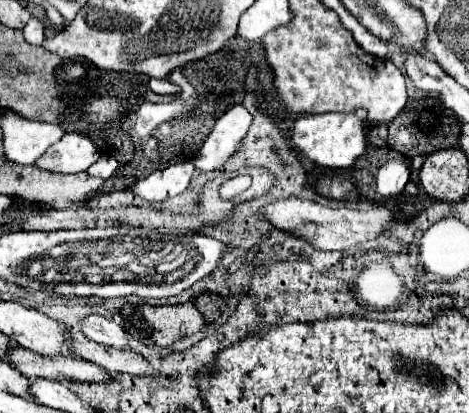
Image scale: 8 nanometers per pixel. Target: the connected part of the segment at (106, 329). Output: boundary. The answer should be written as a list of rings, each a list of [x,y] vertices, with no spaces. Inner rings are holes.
[[[88,315],[88,317],[80,319],[78,325],[80,325],[80,331],[92,341],[98,341],[102,345],[112,345],[116,349],[128,347],[124,329],[112,319],[106,319],[102,315]]]

